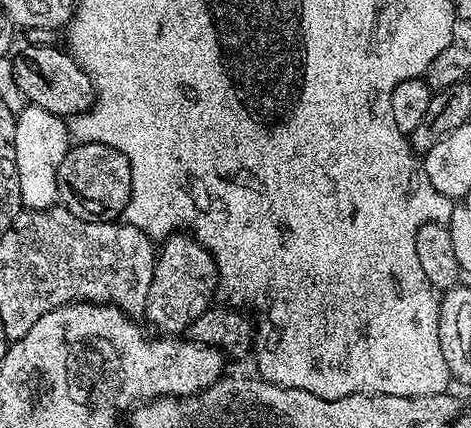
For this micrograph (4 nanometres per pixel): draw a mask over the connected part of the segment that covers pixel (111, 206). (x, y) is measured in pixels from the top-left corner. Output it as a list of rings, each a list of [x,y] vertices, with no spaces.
[[[80,142],[65,152],[65,160],[57,168],[59,202],[73,216],[90,222],[114,222],[123,218],[123,209],[131,195],[129,160],[109,144]]]

